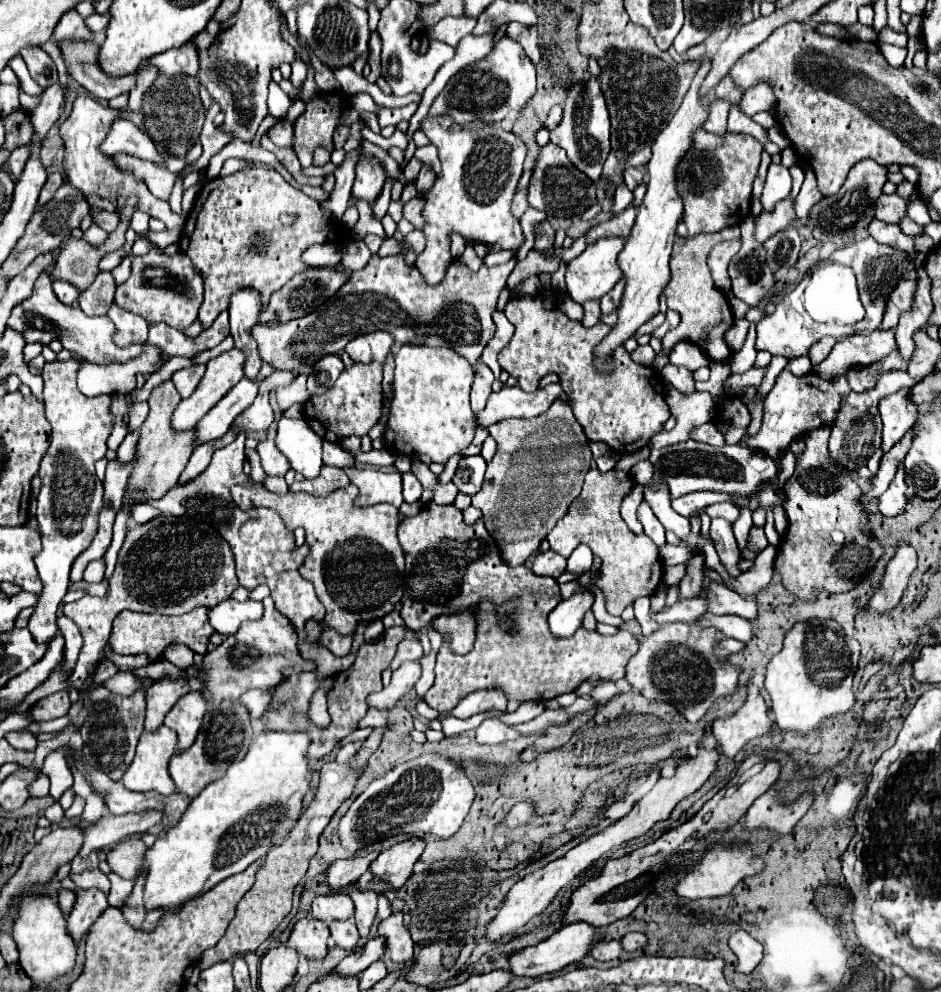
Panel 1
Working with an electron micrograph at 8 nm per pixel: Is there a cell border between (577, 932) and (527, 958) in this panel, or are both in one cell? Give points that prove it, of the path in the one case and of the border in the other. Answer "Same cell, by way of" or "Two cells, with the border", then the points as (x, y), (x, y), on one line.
Same cell, by way of (554, 956)

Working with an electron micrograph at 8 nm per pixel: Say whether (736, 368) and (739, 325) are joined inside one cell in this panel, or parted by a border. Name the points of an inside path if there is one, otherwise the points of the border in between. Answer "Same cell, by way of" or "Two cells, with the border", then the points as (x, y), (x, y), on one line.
Two cells, with the border (733, 354), (739, 352), (743, 347), (751, 323)

